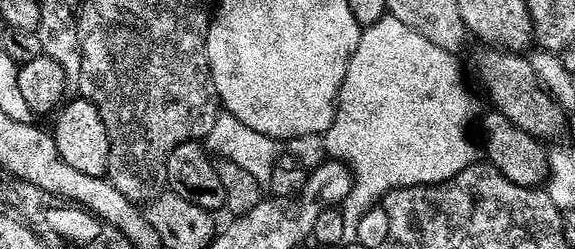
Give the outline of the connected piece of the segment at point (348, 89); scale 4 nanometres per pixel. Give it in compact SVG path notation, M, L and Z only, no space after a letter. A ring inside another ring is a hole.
M386 16L364 27L359 44L347 64L343 84L337 93L337 110L331 128L324 132L325 153L330 159L344 162L353 173L351 192L339 209L346 231L353 232L357 222L386 194L404 186L430 186L446 182L451 176L472 166L479 150L469 139L469 109L473 102L461 79L456 53L439 48L419 32L407 28L403 20Z

